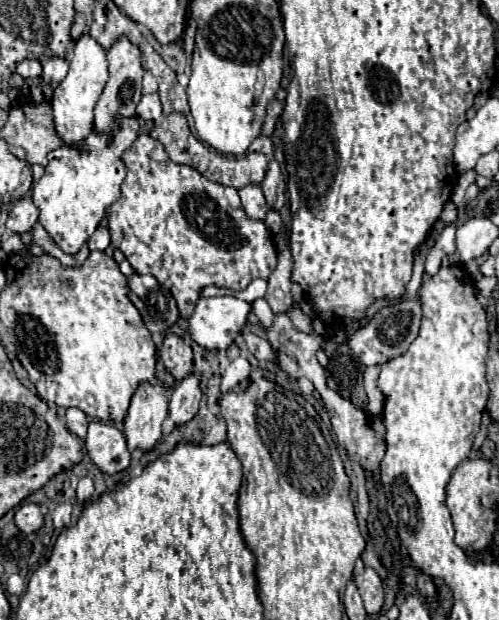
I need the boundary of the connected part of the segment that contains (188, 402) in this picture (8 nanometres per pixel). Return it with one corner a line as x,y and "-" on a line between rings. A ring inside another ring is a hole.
191,373
183,381
179,381
177,387
171,393
171,401
169,401
169,417
171,417
171,421
177,427
191,421
199,411
199,401
201,401
199,377
195,373

